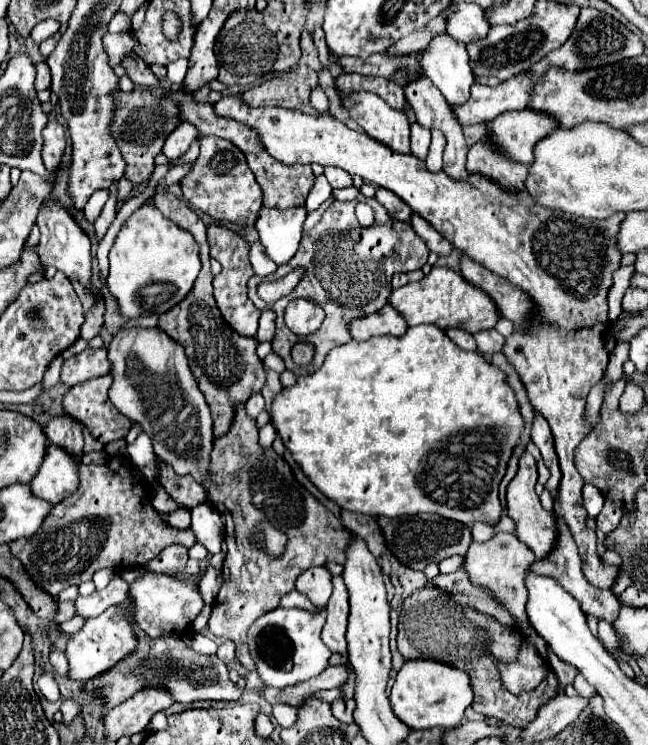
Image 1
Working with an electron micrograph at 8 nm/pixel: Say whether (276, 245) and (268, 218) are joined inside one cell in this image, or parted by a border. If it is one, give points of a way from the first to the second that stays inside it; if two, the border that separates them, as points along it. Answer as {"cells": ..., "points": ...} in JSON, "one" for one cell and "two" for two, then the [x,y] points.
{"cells":"one","points":[[276,233]]}

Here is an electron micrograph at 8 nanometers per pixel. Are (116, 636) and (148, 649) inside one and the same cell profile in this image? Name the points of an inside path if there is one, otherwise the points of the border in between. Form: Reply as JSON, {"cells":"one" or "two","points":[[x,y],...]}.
{"cells":"two","points":[[103,674],[111,667],[114,667],[121,659],[131,654],[135,647],[138,647],[138,639],[130,622],[130,614],[132,612]]}

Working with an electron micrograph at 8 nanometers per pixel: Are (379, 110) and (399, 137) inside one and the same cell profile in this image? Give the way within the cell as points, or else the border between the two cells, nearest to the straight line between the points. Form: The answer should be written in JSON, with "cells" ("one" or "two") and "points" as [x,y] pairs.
{"cells":"one","points":[[398,127]]}

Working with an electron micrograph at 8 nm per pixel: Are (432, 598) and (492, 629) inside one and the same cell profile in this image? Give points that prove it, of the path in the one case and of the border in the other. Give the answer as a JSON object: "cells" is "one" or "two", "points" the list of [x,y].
{"cells":"one","points":[[473,634]]}

